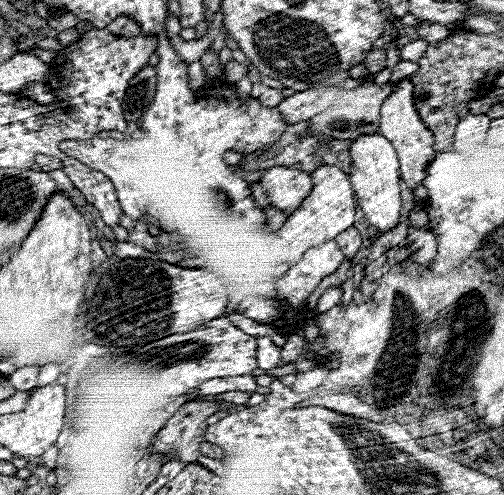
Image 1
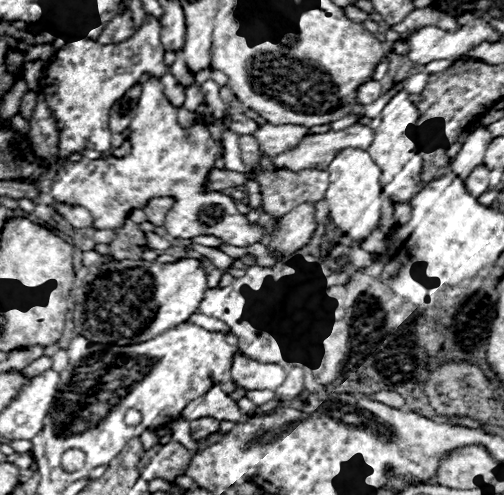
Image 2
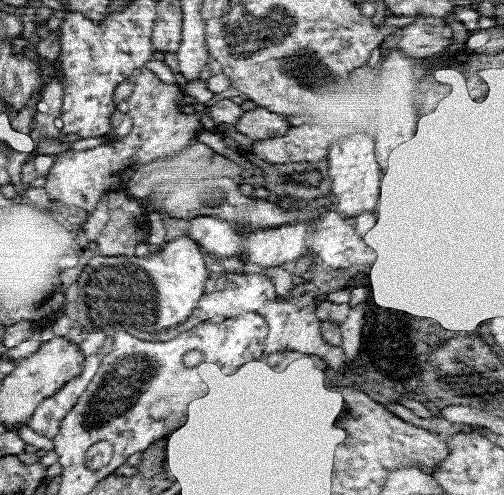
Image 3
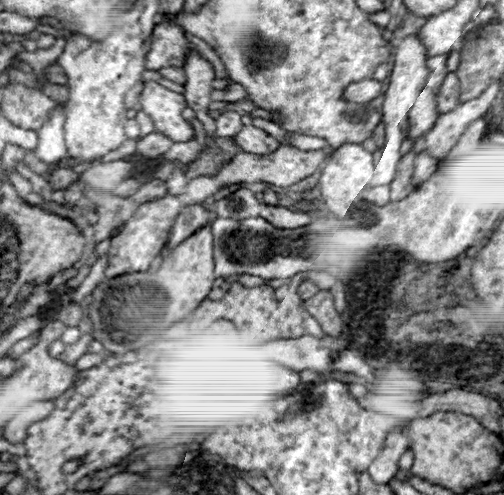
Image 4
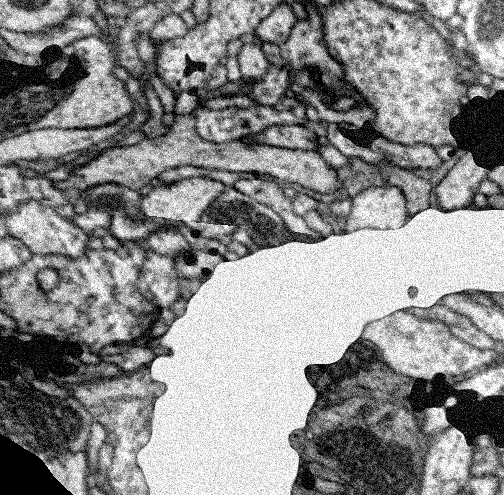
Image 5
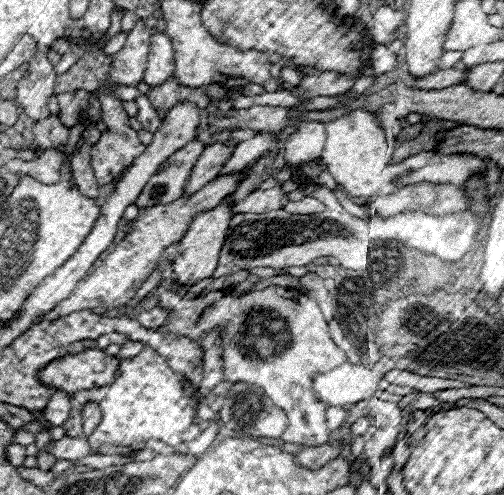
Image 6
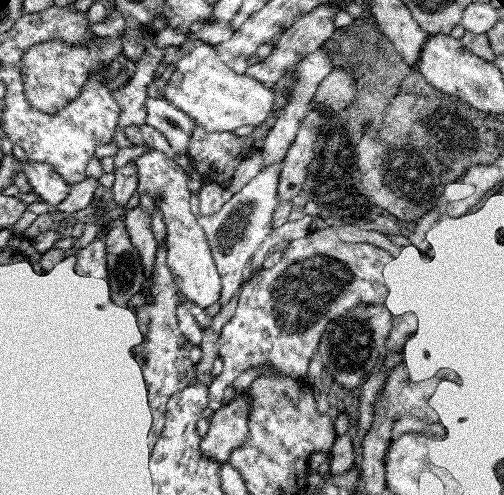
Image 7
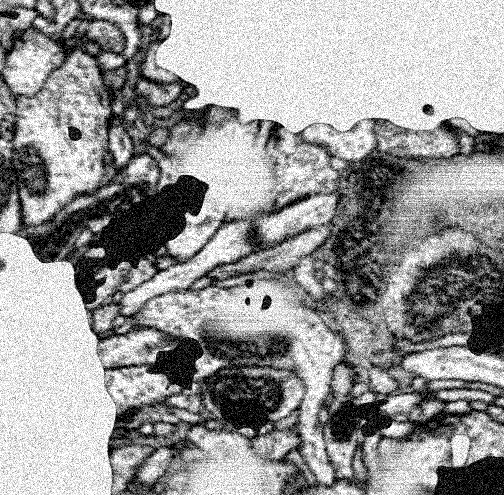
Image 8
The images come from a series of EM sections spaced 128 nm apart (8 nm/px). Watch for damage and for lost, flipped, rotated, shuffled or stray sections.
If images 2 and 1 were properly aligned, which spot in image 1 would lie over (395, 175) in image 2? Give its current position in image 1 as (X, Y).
(405, 144)

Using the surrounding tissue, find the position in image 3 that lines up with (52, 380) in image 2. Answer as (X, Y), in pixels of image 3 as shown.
(85, 368)

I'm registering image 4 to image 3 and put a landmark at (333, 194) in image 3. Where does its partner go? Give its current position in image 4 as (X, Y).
(327, 213)

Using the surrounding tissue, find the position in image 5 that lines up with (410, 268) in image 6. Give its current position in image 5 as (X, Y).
(384, 363)

